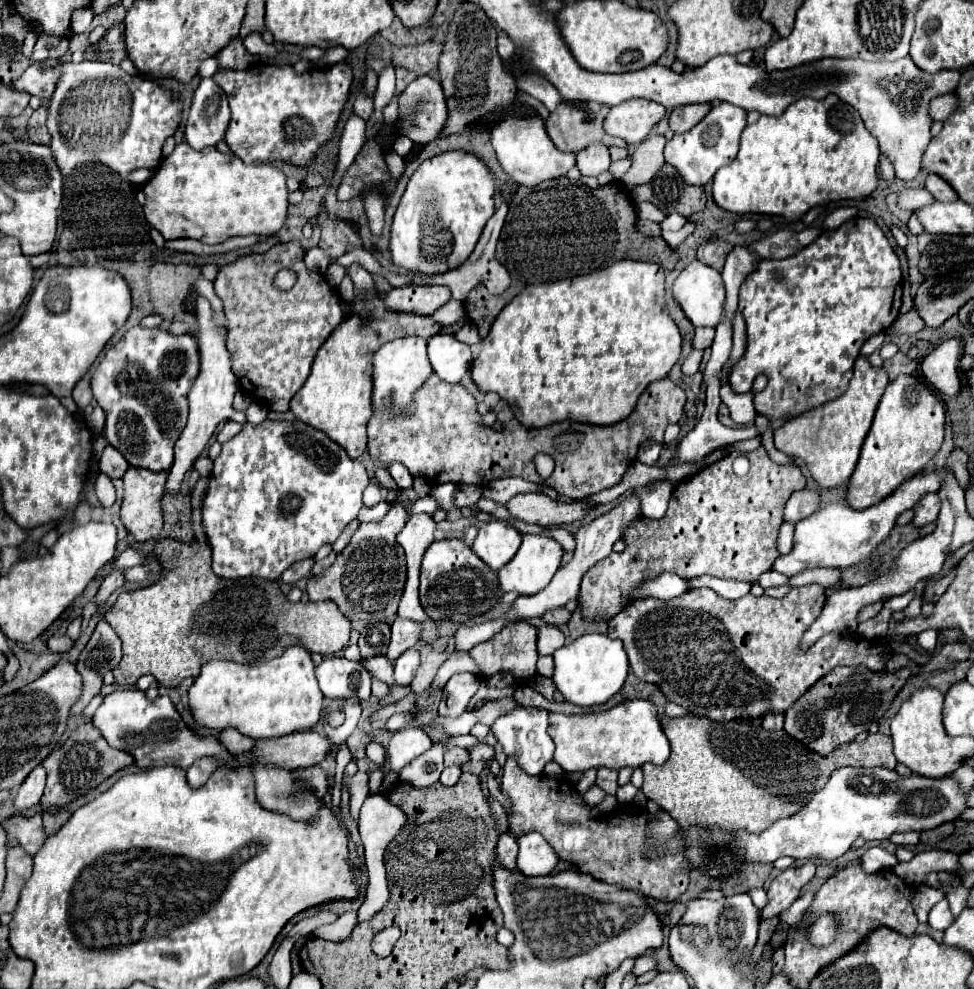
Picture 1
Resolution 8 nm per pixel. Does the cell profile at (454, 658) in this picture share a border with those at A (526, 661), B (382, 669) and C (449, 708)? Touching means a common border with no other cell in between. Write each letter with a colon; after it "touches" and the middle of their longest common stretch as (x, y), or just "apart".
A: touches (473, 662)
B: apart
C: touches (456, 674)

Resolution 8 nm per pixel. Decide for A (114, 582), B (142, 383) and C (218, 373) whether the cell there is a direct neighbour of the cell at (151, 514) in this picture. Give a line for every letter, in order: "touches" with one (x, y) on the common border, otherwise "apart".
A: apart
B: touches (148, 468)
C: touches (166, 480)

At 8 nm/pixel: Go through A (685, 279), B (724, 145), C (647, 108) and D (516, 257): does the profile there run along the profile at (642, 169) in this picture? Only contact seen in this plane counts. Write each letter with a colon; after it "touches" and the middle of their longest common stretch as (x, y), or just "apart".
A: apart
B: touches (663, 151)
C: touches (645, 138)
D: touches (624, 186)

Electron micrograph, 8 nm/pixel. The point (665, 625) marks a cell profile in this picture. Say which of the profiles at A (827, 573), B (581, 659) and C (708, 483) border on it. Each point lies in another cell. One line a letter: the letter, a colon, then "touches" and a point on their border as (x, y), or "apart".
A: touches (811, 583)
B: touches (623, 648)
C: touches (622, 610)

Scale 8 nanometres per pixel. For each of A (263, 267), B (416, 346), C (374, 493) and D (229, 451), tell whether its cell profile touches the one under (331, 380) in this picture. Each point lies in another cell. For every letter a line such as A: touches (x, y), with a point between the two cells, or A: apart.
A: touches (314, 358)
B: touches (377, 350)
C: apart
D: touches (327, 436)

